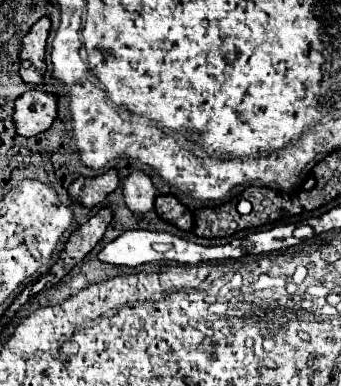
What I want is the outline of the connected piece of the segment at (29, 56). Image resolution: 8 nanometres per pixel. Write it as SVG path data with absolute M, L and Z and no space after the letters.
M43 17L31 27L31 31L21 41L21 51L19 51L21 69L19 69L19 75L25 83L37 85L43 79L43 73L47 69L47 65L45 65L45 43L47 43L49 27L51 27L49 19Z

